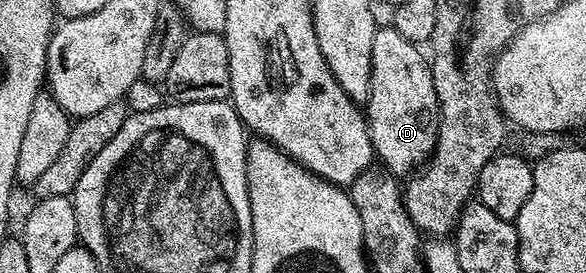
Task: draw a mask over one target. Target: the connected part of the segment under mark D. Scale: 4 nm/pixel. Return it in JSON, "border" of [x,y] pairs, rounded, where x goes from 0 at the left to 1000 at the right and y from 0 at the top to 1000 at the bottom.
{"border":[[[648,92],[643,95],[642,117],[638,121],[638,165],[635,168],[635,190],[631,194],[631,238],[635,242],[635,278],[631,282],[633,326],[628,333],[628,374],[625,381],[625,432],[628,443],[628,484],[635,505],[635,549],[638,557],[640,579],[648,582],[657,615],[671,645],[696,648],[705,637],[712,619],[724,608],[730,593],[735,560],[741,542],[744,542],[744,491],[747,487],[747,458],[751,454],[751,374],[744,352],[744,330],[741,326],[741,297],[737,293],[737,249],[734,242],[732,220],[727,212],[725,190],[724,201],[715,168],[700,150],[693,150],[693,136],[686,136],[686,121],[679,121],[676,103],[667,92]]]}

